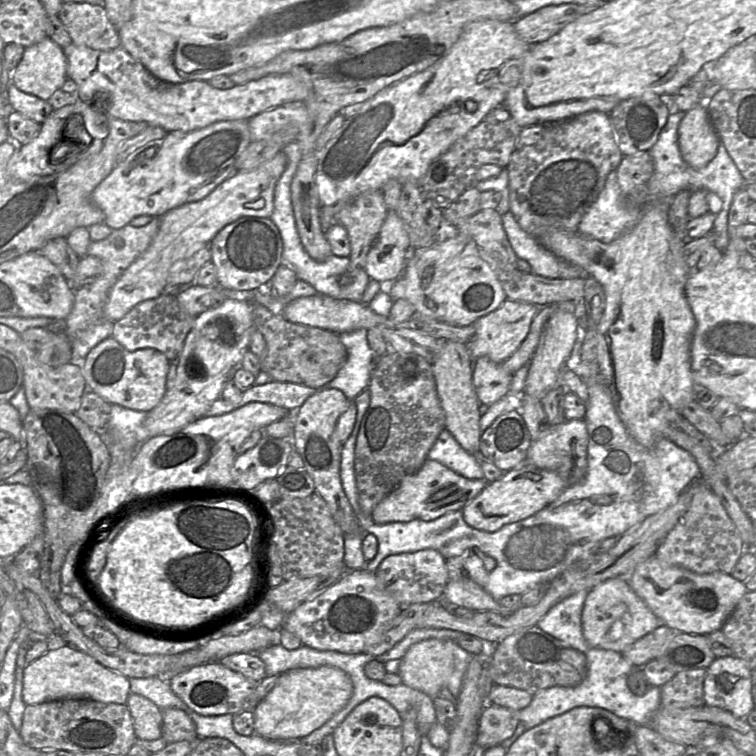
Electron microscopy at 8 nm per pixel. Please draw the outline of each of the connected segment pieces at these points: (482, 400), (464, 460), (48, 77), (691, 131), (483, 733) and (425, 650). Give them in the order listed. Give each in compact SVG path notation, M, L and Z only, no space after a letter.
M487 357L473 361L472 382L480 404L490 406L510 390L513 375Z
M443 430L427 455L457 474L468 479L483 479L479 455L466 451L448 431Z
M47 36L25 49L11 82L27 94L49 100L66 78L67 60L63 49Z
M705 103L685 113L678 127L678 146L688 165L693 168L706 166L716 156L719 144Z
M486 703L478 719L475 744L485 750L509 739L519 723L518 711Z
M439 639L413 644L400 659L398 675L406 686L436 697L454 671L452 651Z

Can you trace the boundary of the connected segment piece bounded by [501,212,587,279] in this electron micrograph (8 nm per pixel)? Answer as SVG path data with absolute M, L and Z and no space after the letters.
M508 212L501 218L506 236L516 257L529 263L531 273L552 279L587 277L579 266L571 265L557 258L540 245L533 235L522 230L512 213Z

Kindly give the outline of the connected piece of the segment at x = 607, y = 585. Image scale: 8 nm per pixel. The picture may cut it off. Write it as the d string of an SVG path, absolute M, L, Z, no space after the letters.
M625 577L608 579L589 590L584 602L581 621L583 636L591 647L619 653L651 633L661 623L633 591Z

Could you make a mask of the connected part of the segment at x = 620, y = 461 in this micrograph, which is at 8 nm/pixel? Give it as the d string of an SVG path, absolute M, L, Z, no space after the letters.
M367 329L341 333L339 337L347 349L347 360L326 387L342 391L357 408L353 430L341 451L340 478L363 532L373 534L378 541L377 554L365 565L370 572L375 573L383 559L390 555L434 549L445 559L462 557L468 576L496 601L507 595L521 596L539 583L550 583L571 563L597 556L595 548L599 543L610 537L620 537L647 517L667 509L699 478L699 466L688 452L666 438L660 438L650 448L639 444L619 418L609 387L604 382L586 383L589 395L583 418L588 431L586 476L581 482L568 486L541 511L495 532L467 525L462 509L430 521L377 524L360 509L354 458L360 424L370 404L367 388L379 357L368 344Z

